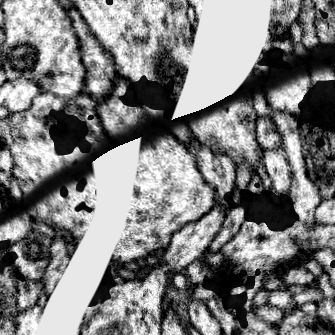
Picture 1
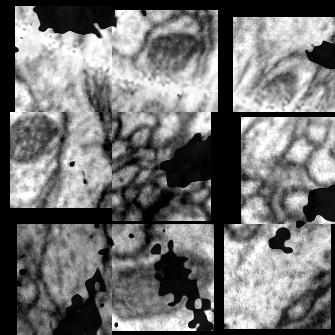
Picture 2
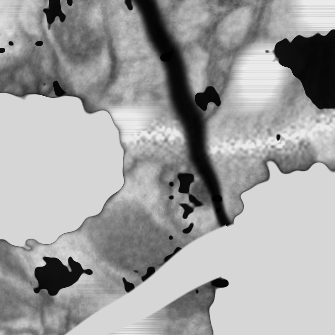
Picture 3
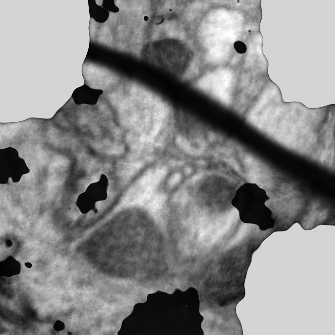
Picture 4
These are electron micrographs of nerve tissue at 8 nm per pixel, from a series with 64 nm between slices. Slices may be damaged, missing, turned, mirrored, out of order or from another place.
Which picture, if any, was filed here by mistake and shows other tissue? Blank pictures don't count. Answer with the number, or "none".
1

